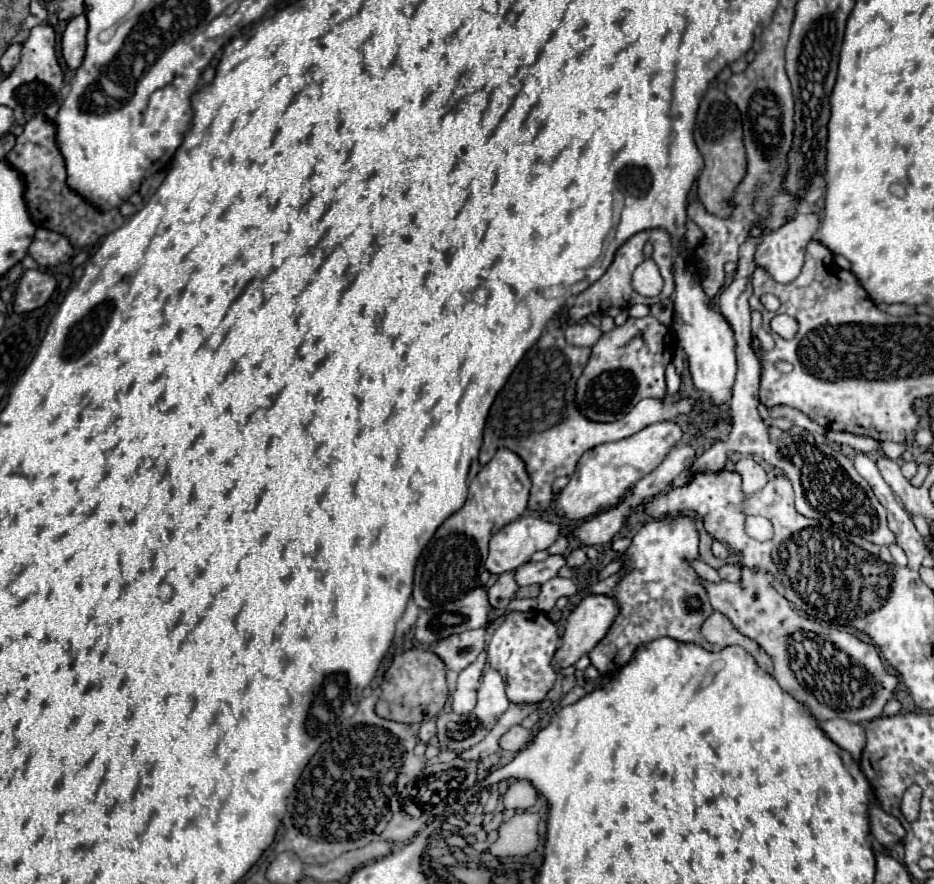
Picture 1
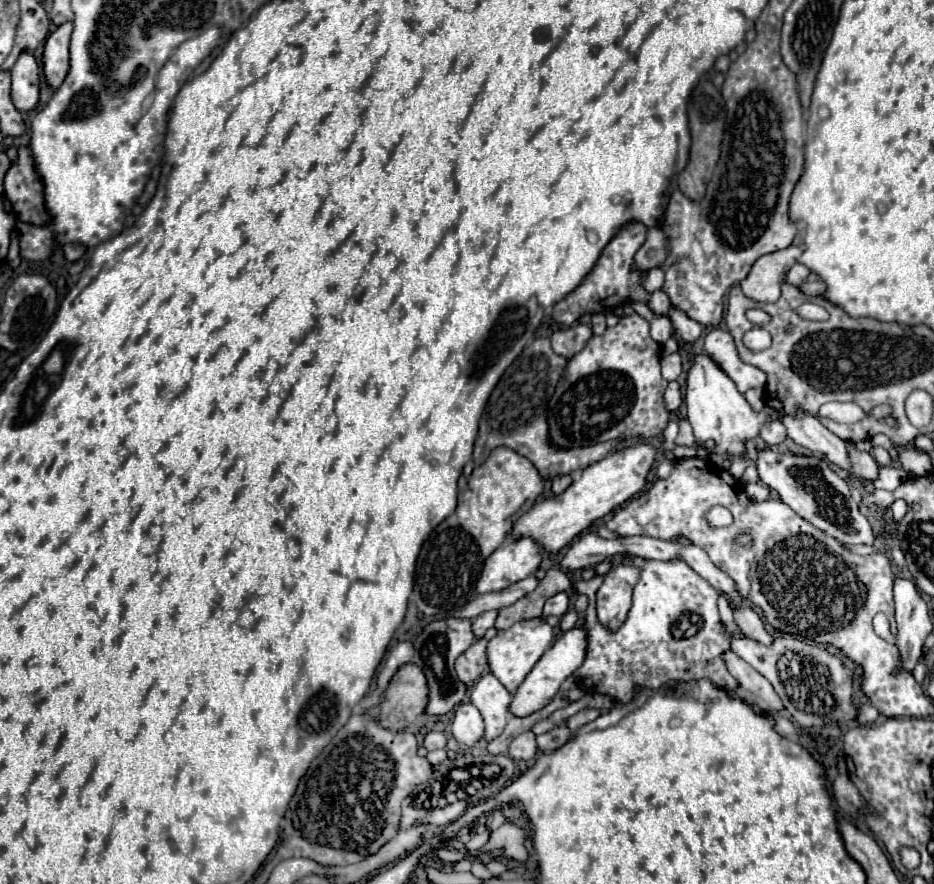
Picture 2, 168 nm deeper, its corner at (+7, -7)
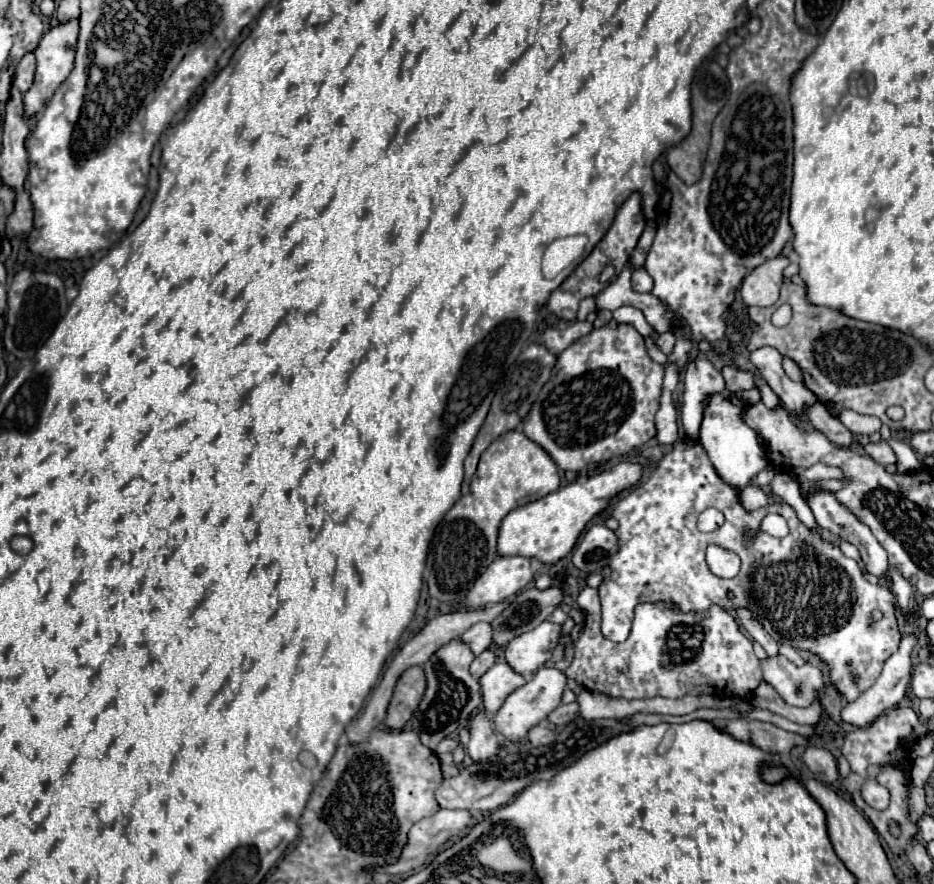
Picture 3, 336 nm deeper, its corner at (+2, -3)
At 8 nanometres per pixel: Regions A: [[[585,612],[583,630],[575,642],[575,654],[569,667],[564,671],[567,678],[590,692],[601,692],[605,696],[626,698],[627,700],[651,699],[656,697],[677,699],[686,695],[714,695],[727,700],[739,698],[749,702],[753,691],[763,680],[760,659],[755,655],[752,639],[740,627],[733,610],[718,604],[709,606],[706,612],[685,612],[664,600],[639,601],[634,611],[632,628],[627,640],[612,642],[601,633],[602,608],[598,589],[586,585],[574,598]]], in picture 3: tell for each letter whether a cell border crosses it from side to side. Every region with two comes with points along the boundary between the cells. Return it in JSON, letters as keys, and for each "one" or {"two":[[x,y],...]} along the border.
{"A":"one"}

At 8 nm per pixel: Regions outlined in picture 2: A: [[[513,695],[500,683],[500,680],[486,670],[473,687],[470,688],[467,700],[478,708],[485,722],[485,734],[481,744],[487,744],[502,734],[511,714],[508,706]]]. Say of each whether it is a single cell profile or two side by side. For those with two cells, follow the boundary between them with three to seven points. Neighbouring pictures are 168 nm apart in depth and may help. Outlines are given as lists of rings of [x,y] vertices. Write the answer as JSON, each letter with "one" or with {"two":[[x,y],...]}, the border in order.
{"A":"one"}

